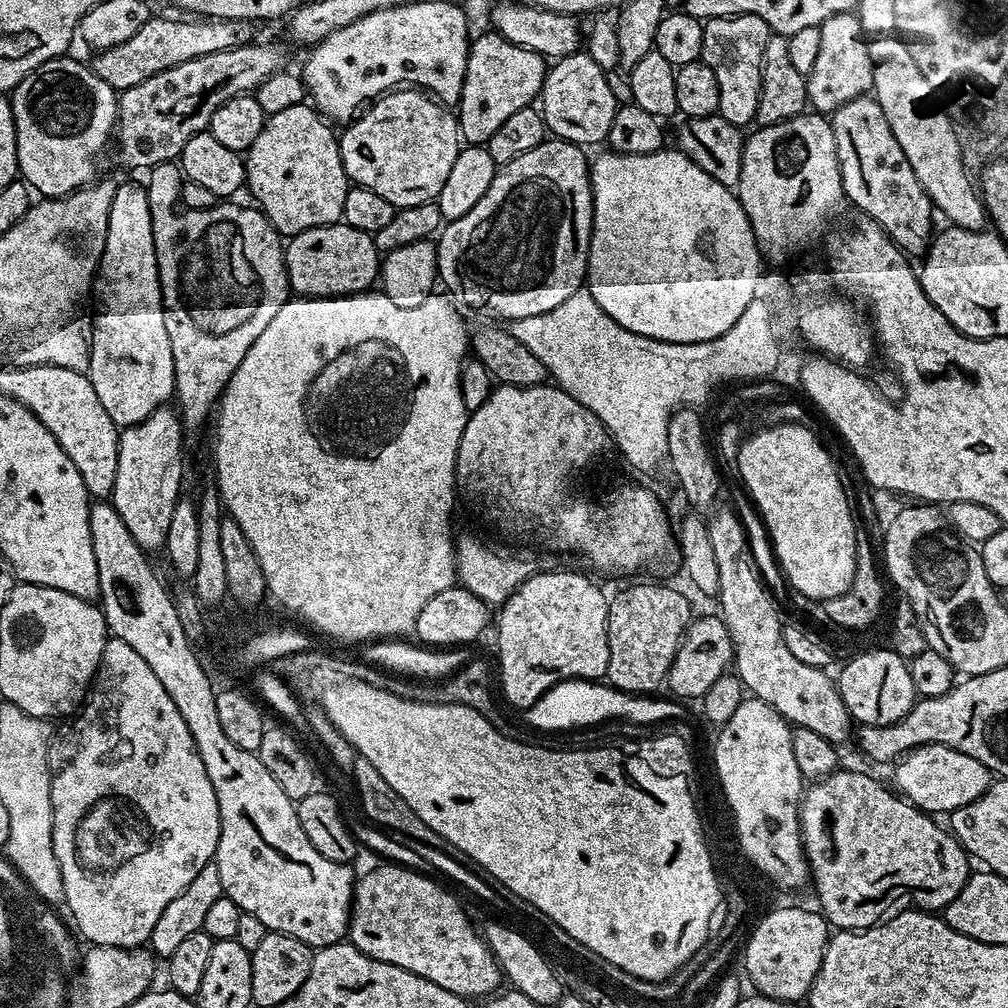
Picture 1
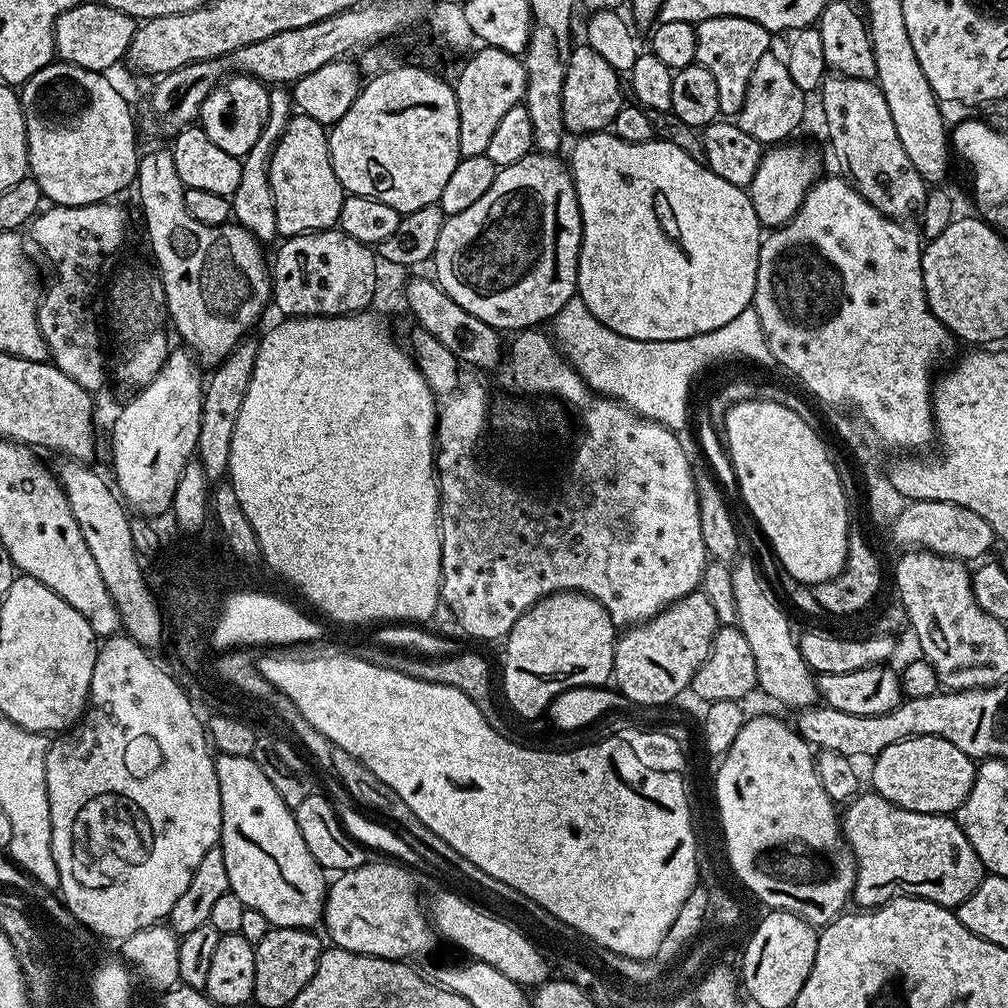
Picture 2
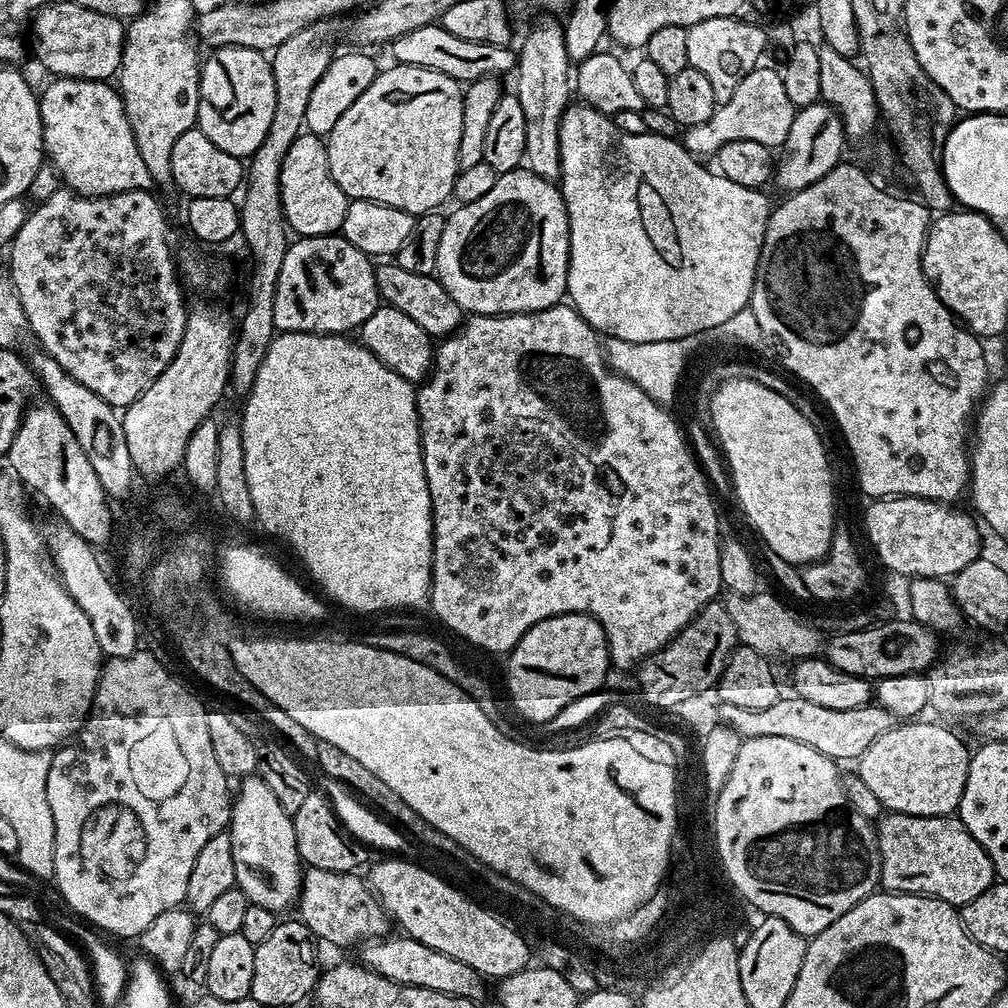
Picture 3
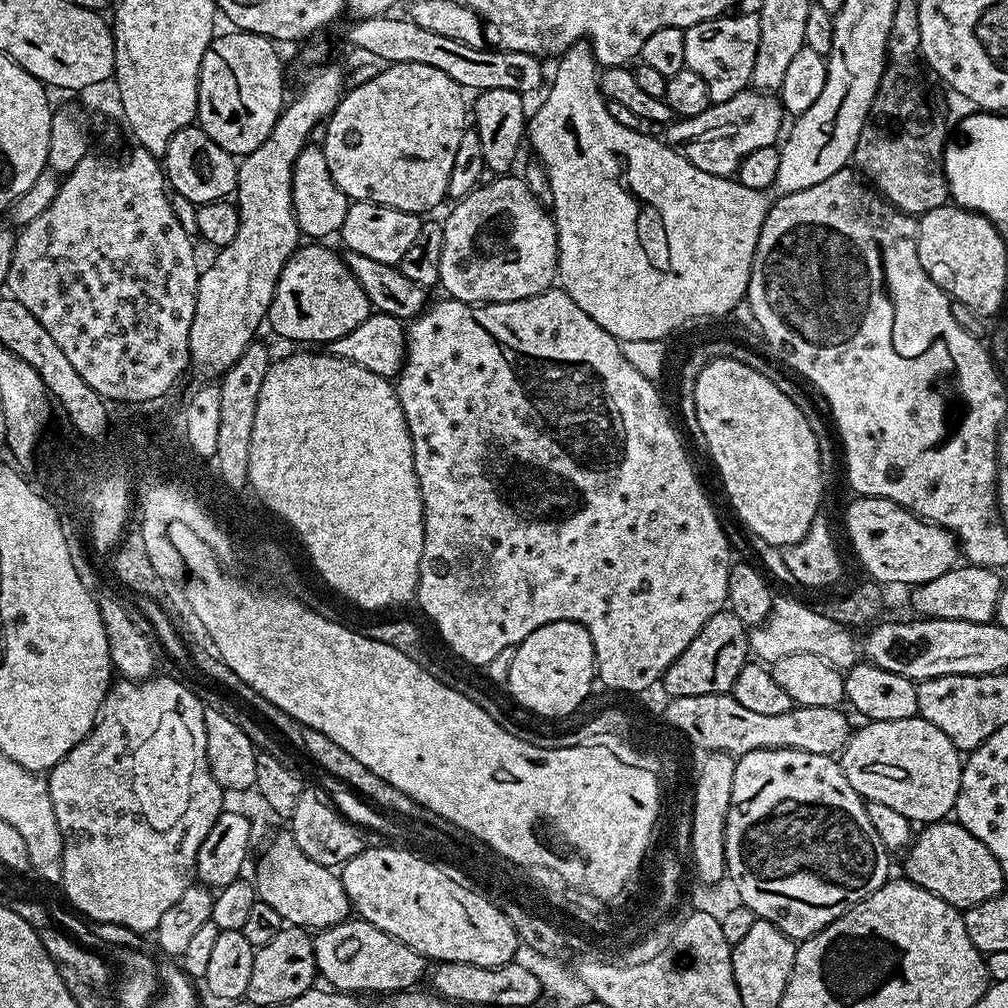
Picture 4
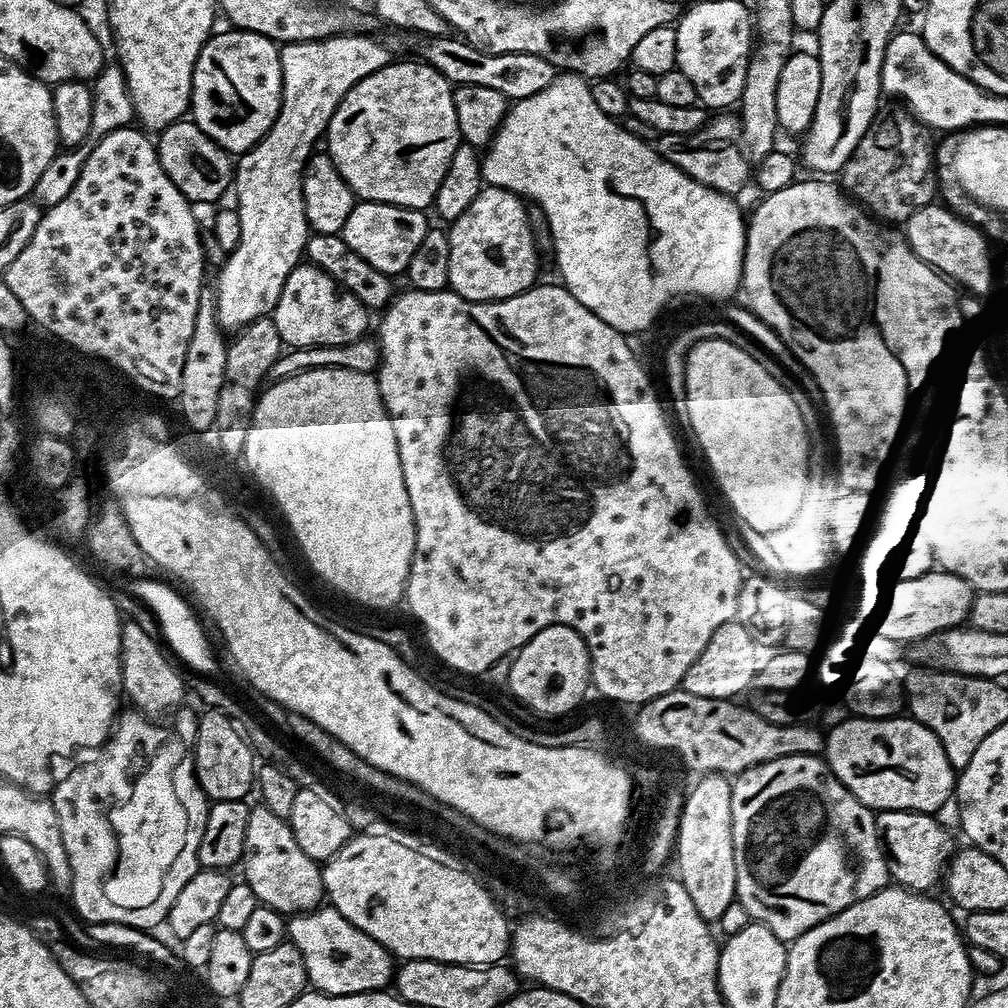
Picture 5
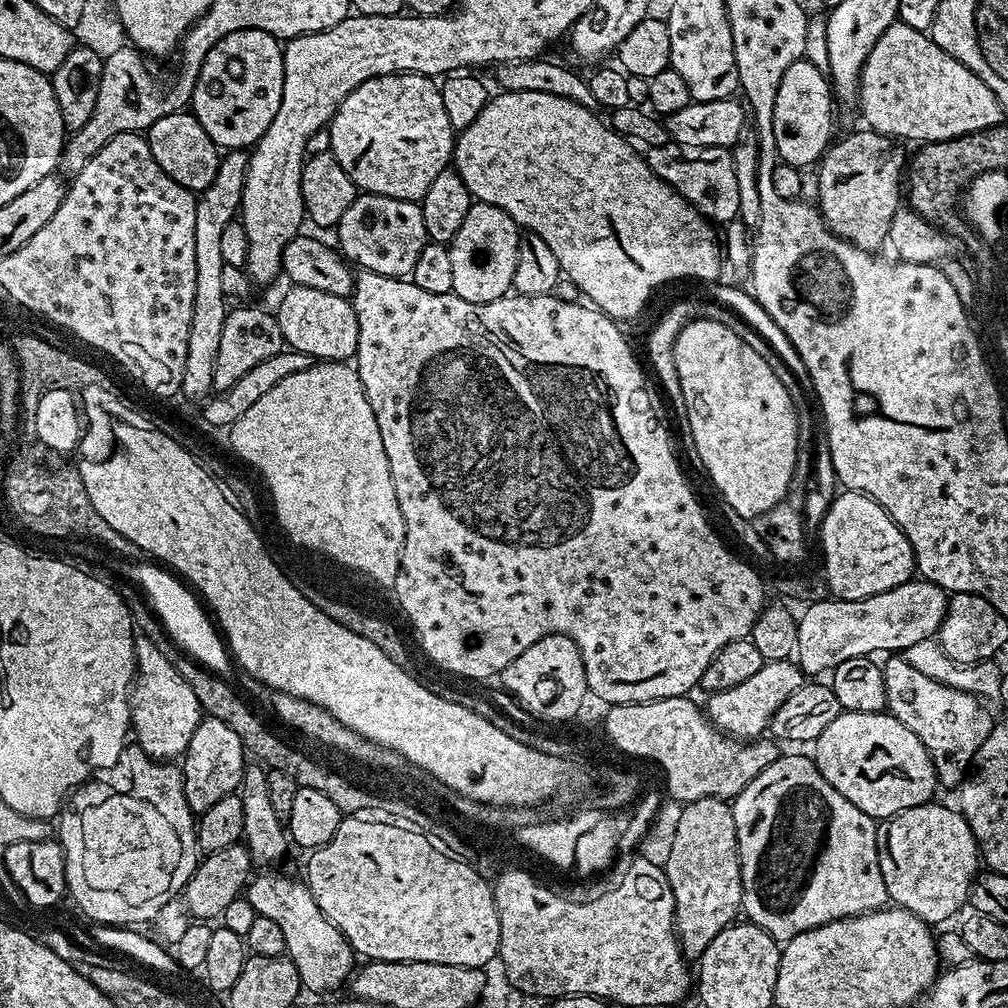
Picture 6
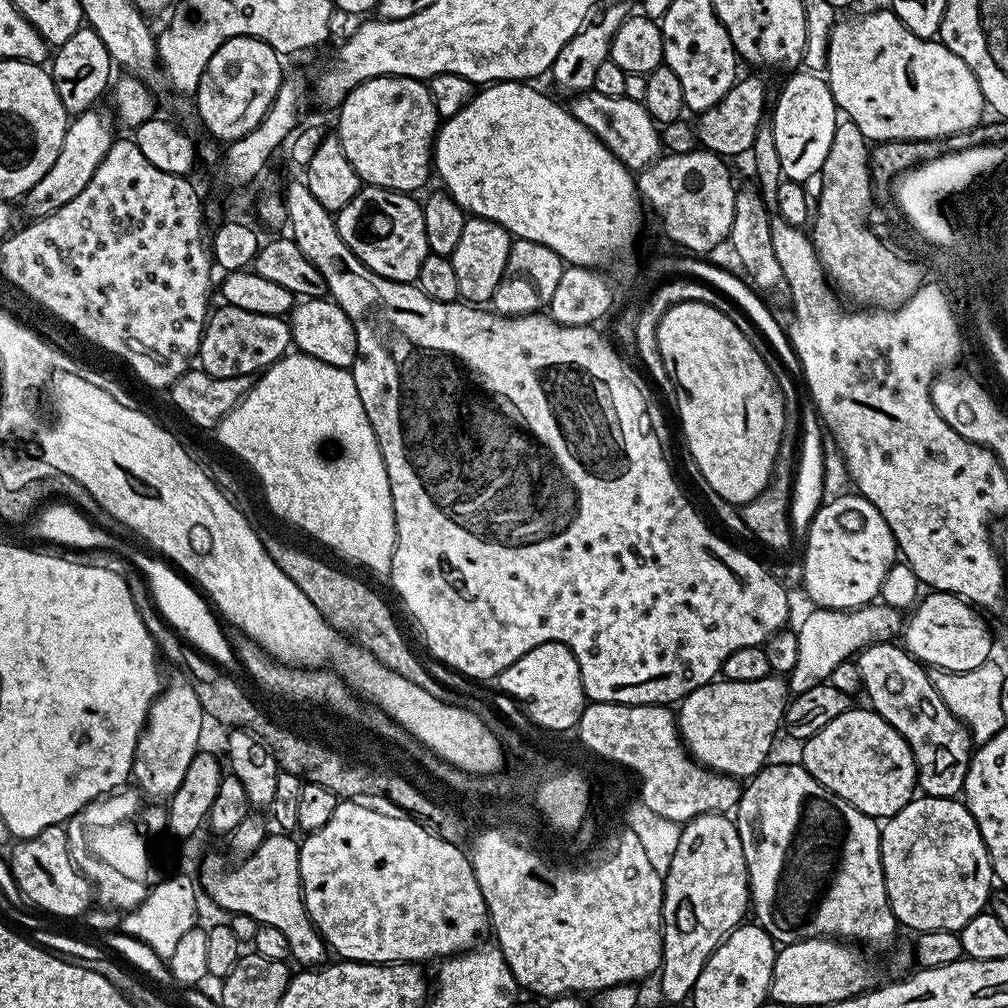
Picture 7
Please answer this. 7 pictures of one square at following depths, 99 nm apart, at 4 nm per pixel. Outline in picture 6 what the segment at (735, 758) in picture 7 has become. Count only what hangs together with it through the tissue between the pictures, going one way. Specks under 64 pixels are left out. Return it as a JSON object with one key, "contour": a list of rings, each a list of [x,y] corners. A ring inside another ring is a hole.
{"contour":[[[795,659],[770,660],[764,663],[758,674],[746,678],[738,686],[730,686],[730,690],[713,692],[707,697],[706,715],[721,732],[734,736],[738,740],[749,741],[760,738],[769,731],[774,714],[794,690],[798,690],[806,682],[804,671]]]}

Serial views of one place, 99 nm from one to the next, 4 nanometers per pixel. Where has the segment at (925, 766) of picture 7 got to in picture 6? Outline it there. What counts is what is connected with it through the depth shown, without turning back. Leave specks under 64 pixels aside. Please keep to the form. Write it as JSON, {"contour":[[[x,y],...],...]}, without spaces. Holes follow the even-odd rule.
{"contour":[[[907,666],[900,668],[884,668],[886,682],[887,711],[906,730],[914,730],[918,740],[926,746],[930,758],[934,762],[936,782],[941,789],[959,789],[966,773],[971,769],[982,742],[992,733],[994,719],[988,713],[983,699],[969,692],[954,690],[945,684],[934,682],[934,678],[926,678],[919,670]]]}

